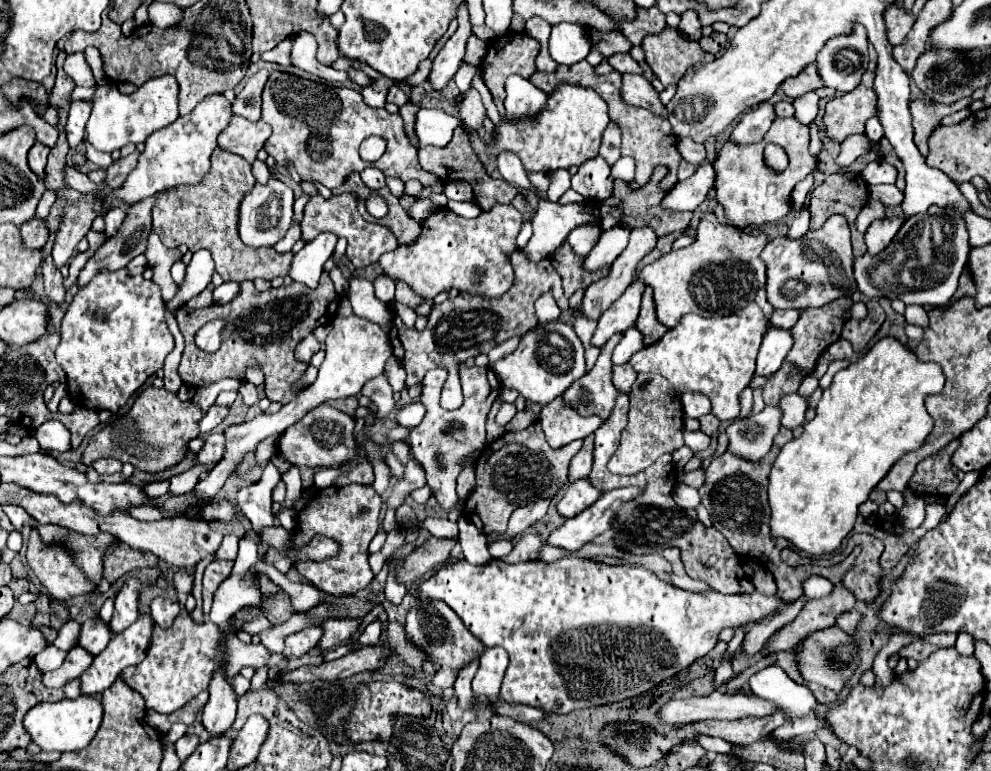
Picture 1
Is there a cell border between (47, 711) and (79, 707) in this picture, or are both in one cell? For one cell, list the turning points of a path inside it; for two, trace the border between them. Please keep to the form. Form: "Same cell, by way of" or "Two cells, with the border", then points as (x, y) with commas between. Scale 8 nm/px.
Same cell, by way of (63, 709)

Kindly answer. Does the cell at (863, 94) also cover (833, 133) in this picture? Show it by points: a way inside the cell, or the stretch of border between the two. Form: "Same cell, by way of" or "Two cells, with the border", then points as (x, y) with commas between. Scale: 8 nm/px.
Same cell, by way of (848, 114)

